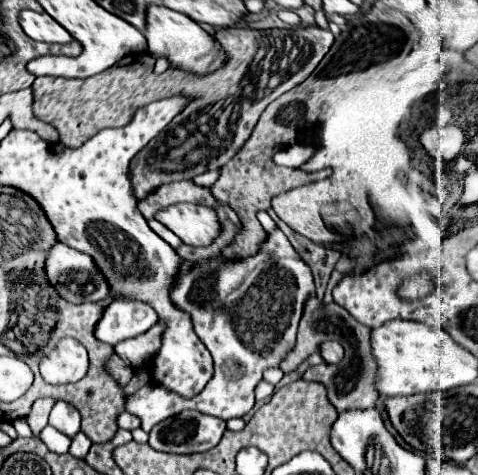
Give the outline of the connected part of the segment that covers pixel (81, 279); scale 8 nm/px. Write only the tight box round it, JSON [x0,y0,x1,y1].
[46,243,110,303]

